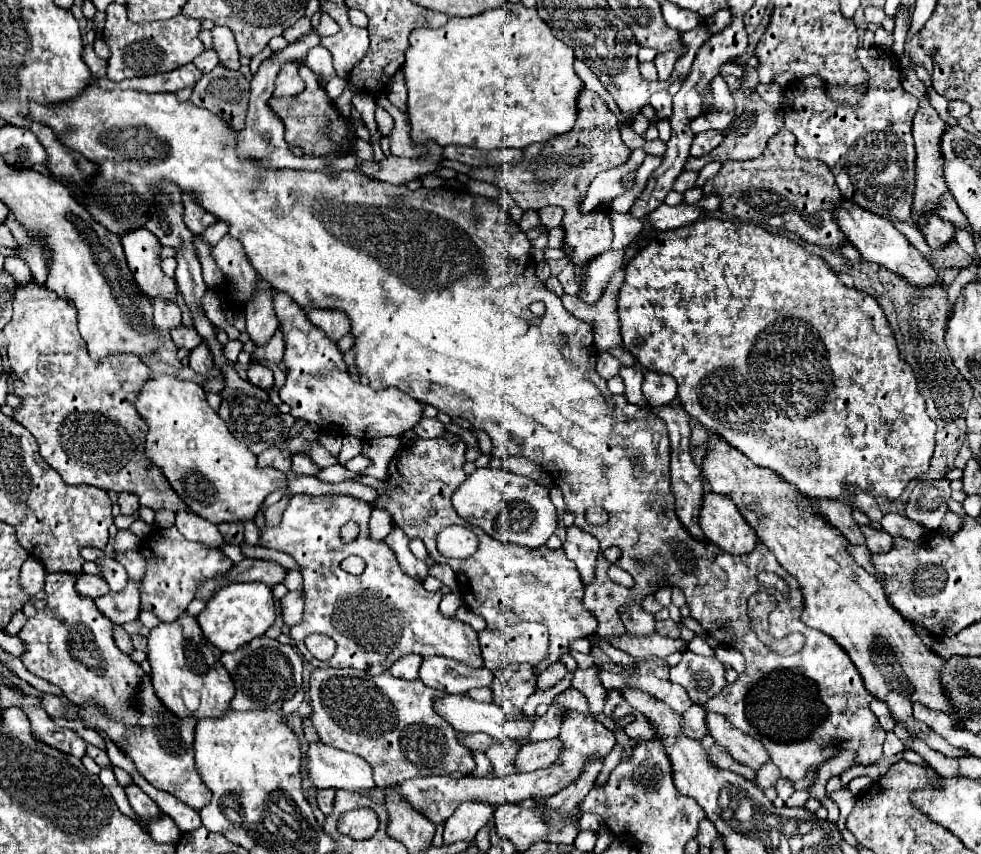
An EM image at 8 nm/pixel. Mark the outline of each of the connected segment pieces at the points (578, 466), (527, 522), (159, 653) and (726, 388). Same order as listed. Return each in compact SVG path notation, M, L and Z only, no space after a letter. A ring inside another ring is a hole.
M93 82L89 88L85 88L85 92L81 94L81 98L65 102L65 104L57 104L57 106L41 106L41 104L31 104L31 112L29 112L31 120L39 120L45 122L49 128L53 128L59 134L59 140L67 146L71 146L73 150L85 154L85 158L95 160L95 164L99 166L99 174L91 180L91 188L83 198L83 206L91 212L91 216L103 224L109 232L123 236L125 232L137 230L145 224L145 208L153 202L155 190L153 190L153 182L155 180L171 180L175 184L179 184L181 190L191 190L193 196L197 198L197 202L207 210L213 212L219 220L229 222L229 234L233 238L237 238L239 242L243 242L245 246L245 254L249 258L249 262L253 264L255 272L265 278L275 290L279 292L287 292L301 308L339 308L343 312L347 312L347 316L351 318L351 334L355 336L355 346L353 350L357 352L355 364L359 368L361 374L365 374L369 378L371 388L381 390L381 388L399 388L401 392L409 394L411 398L423 402L423 404L431 404L435 406L439 412L449 414L451 418L465 418L469 420L477 430L485 430L489 434L492 442L491 455L497 458L507 458L513 454L521 454L527 456L527 460L535 462L537 466L541 466L543 470L547 470L555 484L563 490L563 498L567 504L567 510L575 514L575 524L579 528L585 528L589 534L593 534L599 544L601 544L601 552L607 550L609 546L619 546L623 550L621 558L615 562L615 566L627 570L633 576L633 588L625 588L615 584L609 576L609 562L605 560L603 554L597 556L597 570L595 570L595 580L589 584L589 588L585 588L585 598L583 604L589 612L595 614L599 628L597 634L599 636L621 636L625 632L625 626L621 624L619 618L619 606L629 604L633 600L641 602L647 594L657 592L663 586L679 586L685 590L685 598L689 608L693 610L693 618L703 626L703 630L717 638L721 644L731 646L735 650L739 650L745 660L747 660L747 668L743 674L739 674L737 682L727 684L713 700L709 700L707 710L725 716L735 728L739 728L741 732L749 734L749 736L757 736L757 740L761 740L765 744L765 748L769 748L769 756L771 762L781 770L781 776L797 782L801 780L809 768L819 768L821 762L829 760L831 756L837 756L841 750L855 750L857 752L857 764L869 766L875 764L881 756L883 756L883 740L885 740L885 732L883 728L875 730L877 718L871 712L869 704L873 700L873 696L869 696L869 692L865 692L865 686L861 684L861 676L857 676L857 670L853 668L853 662L849 660L849 656L845 656L845 650L829 636L825 636L819 630L813 630L809 626L805 626L801 622L801 612L803 612L803 596L799 590L797 580L777 562L777 558L773 556L773 552L763 544L757 542L757 546L749 552L749 554L729 554L729 552L721 552L721 548L717 548L715 544L709 542L697 542L693 540L685 528L681 528L675 512L673 512L673 494L669 490L671 480L669 480L669 438L665 436L665 424L661 424L661 420L657 420L657 416L653 416L651 408L637 408L631 406L625 396L611 396L607 390L607 382L599 376L596 370L597 352L593 346L593 332L589 328L589 324L577 320L575 316L569 316L569 312L565 312L561 298L557 298L553 292L549 292L543 284L537 282L535 276L535 262L529 256L529 240L525 238L525 234L519 230L517 234L511 234L507 230L507 214L501 210L501 206L493 200L481 198L481 196L469 196L467 192L455 192L455 190L447 190L447 188L437 188L437 190L427 190L427 188L419 188L415 192L407 190L407 186L393 186L393 184L385 184L385 182L377 182L377 180L369 180L367 176L361 176L355 170L349 172L339 172L339 176L335 180L327 178L323 172L307 172L307 170L267 170L267 168L257 168L257 164L253 164L251 160L239 160L235 154L235 142L237 136L233 136L233 130L227 124L221 124L217 120L217 116L213 116L211 112L205 112L205 108L197 108L191 102L179 102L173 94L139 94L137 90L103 90L97 88L97 82ZM541 300L547 308L543 318L533 316L533 312L529 310L529 304ZM589 506L601 506L603 510L607 510L609 520L607 524L601 526L591 526L585 522L585 510ZM759 572L773 572L781 578L785 578L789 582L789 612L771 612L769 616L769 634L773 638L783 638L791 632L801 632L807 638L809 650L801 650L793 656L779 656L775 652L771 652L755 634L755 630L751 628L751 620L747 616L747 600L751 594L761 590L761 584L757 582L757 574Z
M507 468L475 470L453 494L453 506L461 518L479 526L491 538L525 548L543 546L557 528L557 508L549 498L549 488L531 478L517 476Z
M183 612L183 616L173 624L161 622L157 628L151 630L147 656L153 668L153 690L165 704L165 708L175 716L193 716L201 720L217 718L231 710L235 686L229 672L225 672L225 668L221 668L219 664L221 652L215 646L207 644L197 620L187 612Z
M709 216L675 230L657 230L651 242L625 268L625 284L619 292L619 320L625 350L629 350L645 370L671 374L675 378L681 406L691 418L723 438L729 446L743 452L753 464L777 472L807 498L843 498L845 486L859 486L871 496L895 500L913 478L929 468L937 426L927 416L925 400L917 390L917 378L911 366L899 356L899 348L893 330L885 320L883 308L867 292L841 284L837 274L821 256L781 234L767 232L757 224L739 224Z

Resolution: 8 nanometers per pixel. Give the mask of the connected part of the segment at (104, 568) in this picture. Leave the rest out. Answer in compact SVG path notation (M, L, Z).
M99 558L95 564L103 572L103 578L107 580L111 592L125 590L125 586L127 586L127 572L125 572L125 568L121 564L117 564L115 560L109 560L109 558Z

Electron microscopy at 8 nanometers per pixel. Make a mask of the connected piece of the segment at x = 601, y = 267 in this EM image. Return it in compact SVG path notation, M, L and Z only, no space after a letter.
M609 250L605 252L605 256L597 256L597 260L593 260L593 264L589 264L589 268L585 268L585 288L581 288L579 298L587 304L595 304L601 298L601 292L605 290L605 284L609 282L609 276L613 276L613 272L617 268L621 268L621 256L625 254L623 250Z

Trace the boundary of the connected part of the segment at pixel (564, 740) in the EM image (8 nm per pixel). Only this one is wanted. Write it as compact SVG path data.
M567 710L563 716L563 724L561 724L561 732L559 732L559 742L561 742L561 750L559 750L559 760L549 766L549 768L541 768L537 772L529 772L529 774L521 774L521 776L503 776L503 778L471 778L471 776L463 776L459 782L449 778L449 776L427 776L427 778L413 778L407 780L405 784L397 786L397 792L401 792L401 796L405 796L405 800L409 798L409 804L413 804L413 808L419 808L421 814L425 814L431 822L443 822L447 820L455 808L461 802L483 802L483 804L517 804L525 798L535 798L535 800L545 800L553 794L557 794L559 790L563 790L565 786L569 786L575 778L579 778L579 774L583 772L585 764L591 758L599 758L603 760L615 746L615 734L611 730L607 730L601 722L597 722L593 718L591 712L577 712L577 710Z

